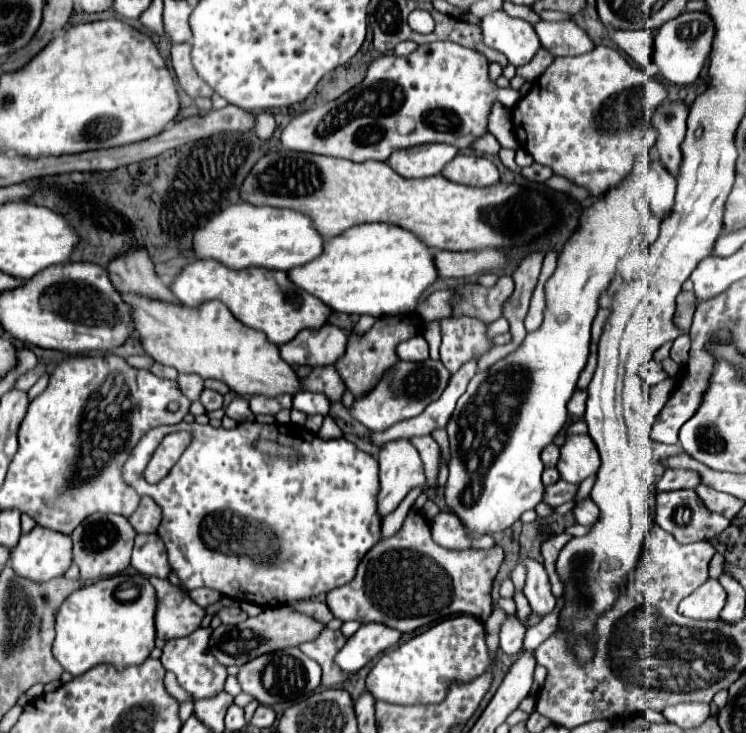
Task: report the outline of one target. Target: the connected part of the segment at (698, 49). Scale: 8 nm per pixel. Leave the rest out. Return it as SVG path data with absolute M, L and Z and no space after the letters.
M685 12L679 18L661 26L655 36L655 64L665 80L673 84L691 84L701 74L705 60L711 54L711 44L715 38L715 24L705 12Z

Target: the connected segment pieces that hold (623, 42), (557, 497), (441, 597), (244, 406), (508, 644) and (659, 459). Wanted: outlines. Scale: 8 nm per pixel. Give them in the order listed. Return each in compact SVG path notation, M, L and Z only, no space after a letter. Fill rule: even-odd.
M619 30L613 34L613 42L643 70L653 64L653 34L649 30Z
M559 480L551 486L545 488L545 502L553 508L565 504L565 502L571 502L575 500L577 496L577 490L579 490L579 484L571 484L571 482L565 482L565 480Z
M409 510L401 530L391 536L377 542L359 562L357 576L339 588L333 588L327 594L327 604L335 618L347 622L347 620L359 620L359 622L383 622L387 626L393 626L401 632L413 632L425 624L439 622L441 620L441 608L443 608L443 620L455 616L455 614L471 614L475 618L481 618L483 622L491 614L491 584L495 574L499 572L499 566L503 562L505 554L501 546L493 546L487 550L447 550L433 542L431 538L431 524L421 512Z
M235 398L227 408L225 408L225 414L227 416L231 416L233 420L237 420L237 422L253 422L255 420L255 416L253 416L253 412L249 410L249 402L245 400L245 398Z
M511 616L501 626L501 650L503 650L503 654L513 656L513 654L521 652L523 636L525 636L525 628L519 624L519 620L515 616Z
M651 442L651 448L653 448L653 468L655 468L655 478L663 476L667 466L665 466L665 460L677 456L677 454L683 454L683 448L679 444L659 444L659 442Z

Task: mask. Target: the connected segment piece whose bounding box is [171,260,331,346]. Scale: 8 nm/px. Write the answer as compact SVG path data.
M195 260L183 268L181 274L173 280L171 292L185 306L197 306L207 300L221 300L237 320L253 330L263 332L275 346L291 342L303 328L321 328L331 314L331 308L327 308L319 298L289 282L287 272L283 270L231 270L217 260Z

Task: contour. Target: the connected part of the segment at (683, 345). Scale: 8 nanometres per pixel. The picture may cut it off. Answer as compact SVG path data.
M679 336L673 346L671 346L671 358L677 362L677 364L687 364L687 354L689 354L689 346L691 346L691 340L689 336Z

